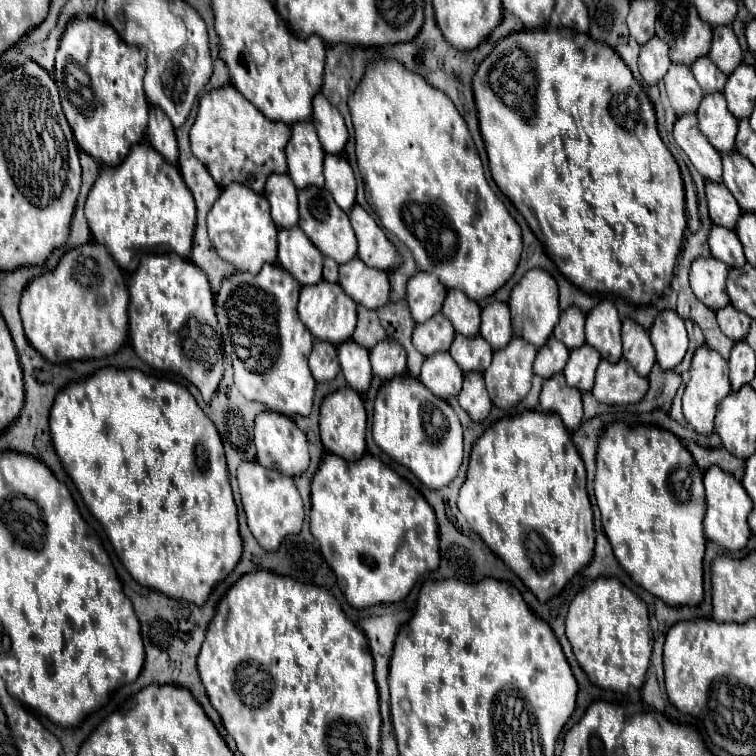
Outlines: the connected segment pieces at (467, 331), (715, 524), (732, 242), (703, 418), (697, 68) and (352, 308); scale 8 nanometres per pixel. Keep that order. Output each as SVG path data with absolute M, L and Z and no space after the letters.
M448 290L442 314L446 314L446 318L452 322L454 330L458 334L464 334L468 338L478 334L480 306L478 306L478 302L464 296L460 290Z
M710 466L704 472L704 488L706 488L706 514L704 514L706 538L714 540L716 544L728 550L744 548L750 536L746 516L752 510L752 500L748 498L744 486L732 474L720 470L720 466Z
M712 226L708 244L710 244L712 256L722 260L724 264L728 264L728 266L744 266L746 264L740 240L736 238L734 230L728 230L722 226Z
M708 344L700 346L700 350L696 350L694 358L692 358L692 366L690 366L690 380L686 384L684 390L684 416L686 422L700 434L710 434L714 430L714 414L716 414L716 406L718 402L730 392L730 380L728 380L728 362L724 358L720 358L720 354L716 354L716 350L708 348Z
M700 56L692 64L692 72L694 72L696 82L700 84L700 88L706 94L710 94L710 92L722 92L722 88L726 84L726 74L722 70L718 70L718 66L708 56Z
M320 280L312 286L302 286L298 314L316 340L326 340L332 344L342 344L350 340L356 328L356 302L352 302L352 298L348 298L348 294L344 294L344 290L338 284L326 280Z

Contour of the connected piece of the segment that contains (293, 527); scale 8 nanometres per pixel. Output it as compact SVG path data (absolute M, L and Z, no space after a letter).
M242 462L240 470L236 474L240 494L242 494L242 504L244 512L248 518L248 528L258 540L258 544L264 550L276 550L284 536L288 534L298 534L304 522L304 508L302 508L302 498L294 486L294 480L276 472L260 466L260 462Z

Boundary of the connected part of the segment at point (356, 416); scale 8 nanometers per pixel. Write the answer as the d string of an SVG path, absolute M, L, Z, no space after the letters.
M350 386L324 396L320 406L320 438L328 452L338 454L344 460L358 460L366 452L366 410L362 396Z

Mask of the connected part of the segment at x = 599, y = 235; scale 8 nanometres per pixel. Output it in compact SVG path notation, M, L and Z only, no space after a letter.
M564 28L520 30L502 38L498 46L480 62L472 86L474 86L478 120L480 120L480 132L488 150L492 178L502 190L502 194L506 194L512 200L512 204L518 208L518 212L526 218L528 226L542 242L546 254L554 260L558 270L584 292L614 292L622 298L628 298L634 304L648 304L654 296L662 296L672 282L676 254L684 238L684 228L686 228L684 186L678 164L658 134L654 106L648 100L644 88L634 80L624 60L616 54L616 50L576 30L564 30Z

